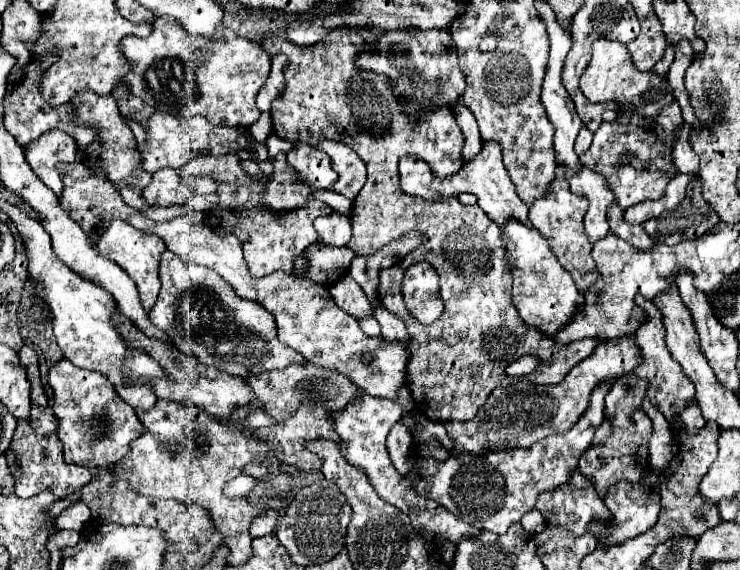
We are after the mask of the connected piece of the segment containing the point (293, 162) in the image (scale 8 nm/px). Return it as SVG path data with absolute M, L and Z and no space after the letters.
M306 144L294 146L288 154L288 162L302 176L302 180L314 188L332 188L338 178L330 166L330 158L322 150Z

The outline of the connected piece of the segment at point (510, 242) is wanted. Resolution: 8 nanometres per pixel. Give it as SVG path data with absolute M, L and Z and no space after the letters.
M512 220L502 236L504 248L510 258L510 268L514 274L512 286L512 302L522 316L522 320L532 326L540 328L546 334L558 334L564 330L576 314L582 312L582 294L574 286L570 274L558 264L556 256L550 250L548 240L534 228L526 228L524 224Z

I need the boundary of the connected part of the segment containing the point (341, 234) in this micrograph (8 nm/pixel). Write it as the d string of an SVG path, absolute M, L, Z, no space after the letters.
M332 212L328 216L320 216L314 222L314 228L318 230L320 242L328 246L346 246L350 242L352 226L350 226L350 218L344 214Z

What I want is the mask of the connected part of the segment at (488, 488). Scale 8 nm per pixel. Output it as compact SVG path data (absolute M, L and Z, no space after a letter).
M610 382L600 384L592 396L590 406L572 430L560 436L544 438L532 448L512 448L508 452L486 452L486 454L452 454L446 462L418 460L408 472L418 494L436 500L446 506L452 514L468 524L494 534L504 534L514 522L520 522L526 512L536 504L536 498L544 490L554 490L560 484L570 482L572 472L578 468L580 456L590 448L594 428L604 418L604 396L610 390Z

